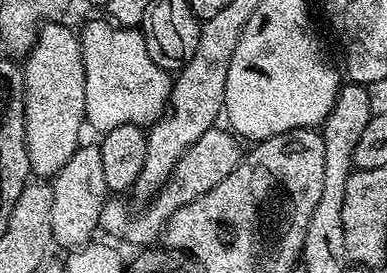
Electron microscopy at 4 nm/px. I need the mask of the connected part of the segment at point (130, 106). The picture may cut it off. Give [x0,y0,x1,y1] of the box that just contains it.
[80,21,171,134]

